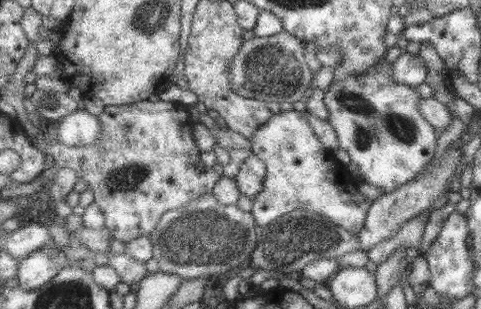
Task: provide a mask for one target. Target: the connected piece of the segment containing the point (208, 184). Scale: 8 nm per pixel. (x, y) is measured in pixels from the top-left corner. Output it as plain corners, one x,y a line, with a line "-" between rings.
163,99
157,102
145,100
130,105
106,105
99,115
102,137
95,146
70,147
57,139
51,141
43,129
39,132
41,144
38,146
53,156
57,169
72,168
78,172
78,177
84,181
87,190
93,192
94,200
105,213
106,228
113,238
131,243
141,236
151,236
165,213
211,194
221,180
223,174
216,172
212,166
206,166
201,160
202,150
193,130
197,121
187,110
187,106

